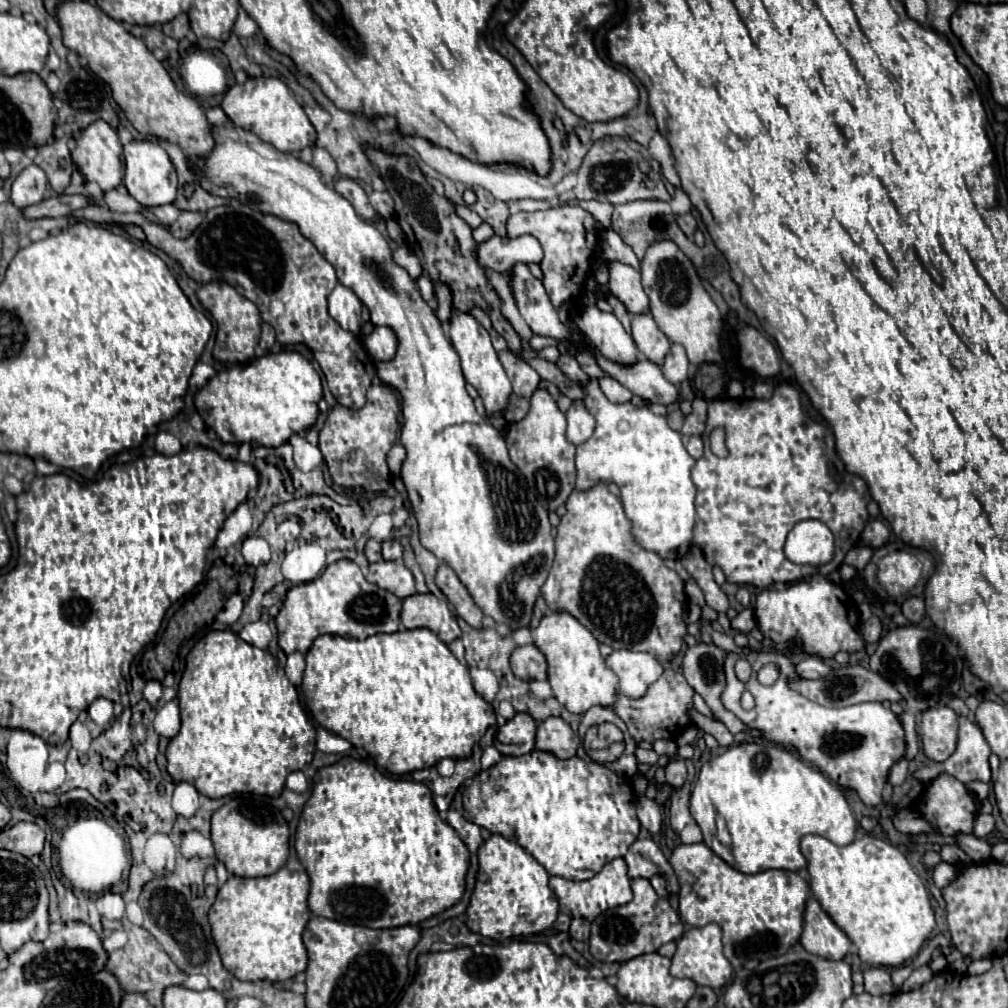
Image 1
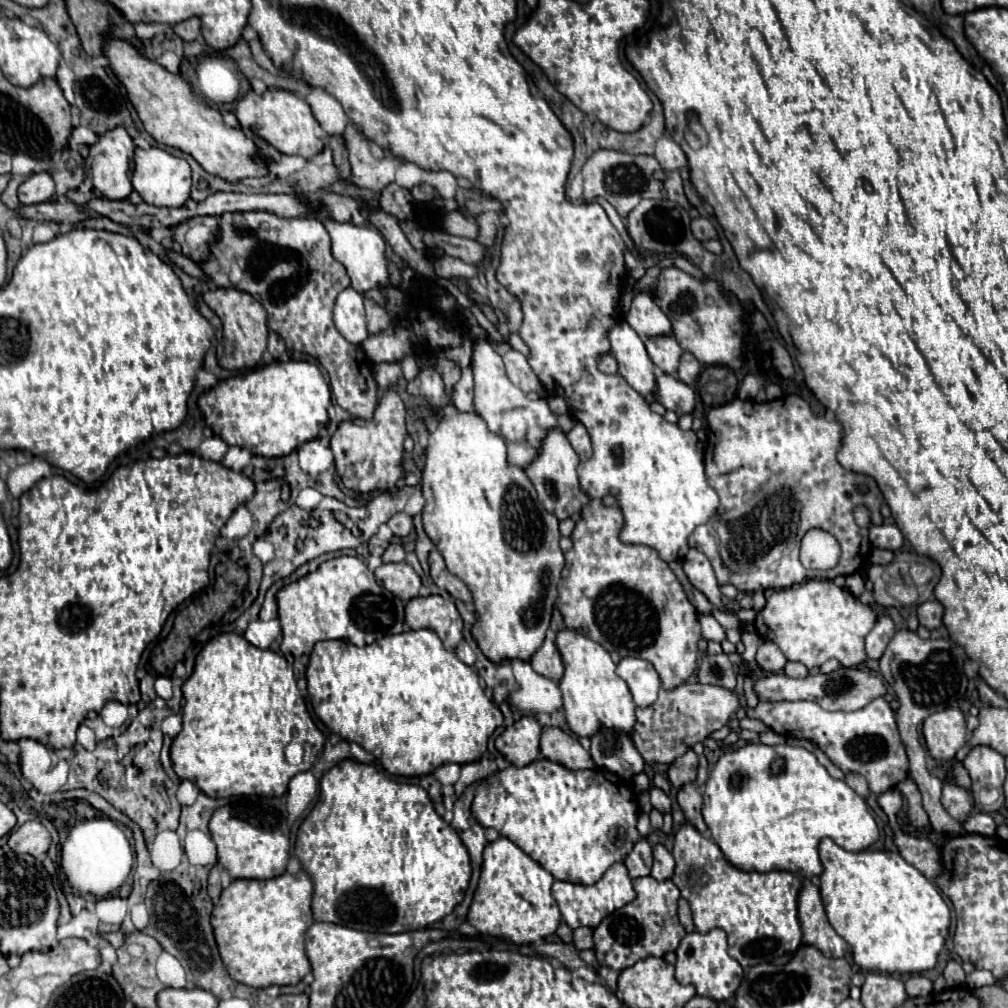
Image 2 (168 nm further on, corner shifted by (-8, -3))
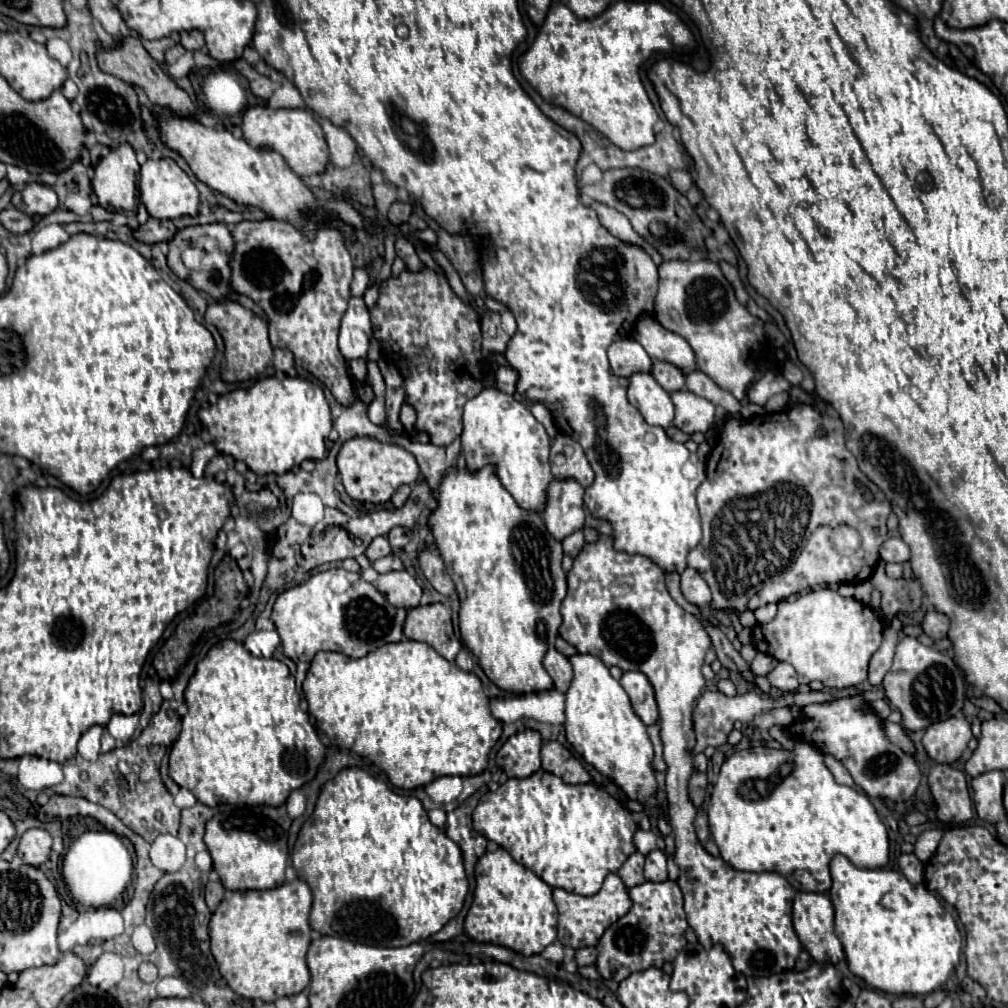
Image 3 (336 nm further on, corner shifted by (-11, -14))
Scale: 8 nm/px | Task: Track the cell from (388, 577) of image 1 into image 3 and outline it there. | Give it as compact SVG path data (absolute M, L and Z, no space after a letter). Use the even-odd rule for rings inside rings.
M407 570L379 574L379 578L375 580L375 588L383 592L383 596L397 608L411 610L419 606L421 588Z

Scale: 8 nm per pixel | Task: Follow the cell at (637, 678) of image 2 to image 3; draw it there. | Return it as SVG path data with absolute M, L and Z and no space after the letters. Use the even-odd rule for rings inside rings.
M623 672L621 686L625 688L635 714L643 720L643 724L651 726L659 720L659 710L653 694L653 686L649 684L643 672Z

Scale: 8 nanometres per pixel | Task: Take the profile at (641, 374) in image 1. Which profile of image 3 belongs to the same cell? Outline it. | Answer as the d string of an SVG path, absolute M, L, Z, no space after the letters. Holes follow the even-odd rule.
M679 390L671 394L675 404L675 420L673 426L679 430L693 434L693 432L707 432L715 420L715 406L709 400L695 396L689 390Z

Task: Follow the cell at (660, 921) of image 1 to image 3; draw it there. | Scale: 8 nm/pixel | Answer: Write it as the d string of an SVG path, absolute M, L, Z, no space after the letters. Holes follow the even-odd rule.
M673 880L665 882L643 882L629 888L629 898L633 902L631 910L619 918L611 928L605 930L597 944L597 972L603 978L625 980L629 974L645 968L661 968L665 962L673 962L679 950L687 944L687 916L683 910L683 896Z

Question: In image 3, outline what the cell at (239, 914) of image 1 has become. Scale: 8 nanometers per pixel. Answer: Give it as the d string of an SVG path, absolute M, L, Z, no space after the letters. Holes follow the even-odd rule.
M303 880L285 882L271 890L245 890L245 892L229 892L209 922L209 938L211 938L211 954L219 966L221 976L225 978L227 986L249 1000L263 1000L275 1002L281 996L299 994L307 988L309 968L305 962L307 948L311 944L311 926L309 926L309 912L311 912L311 890Z

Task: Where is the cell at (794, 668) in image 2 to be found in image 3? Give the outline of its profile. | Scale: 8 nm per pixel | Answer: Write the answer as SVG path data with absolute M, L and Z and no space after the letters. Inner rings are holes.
M777 662L777 666L765 678L769 680L769 684L773 688L777 688L781 692L793 692L799 686L795 670L787 662Z

